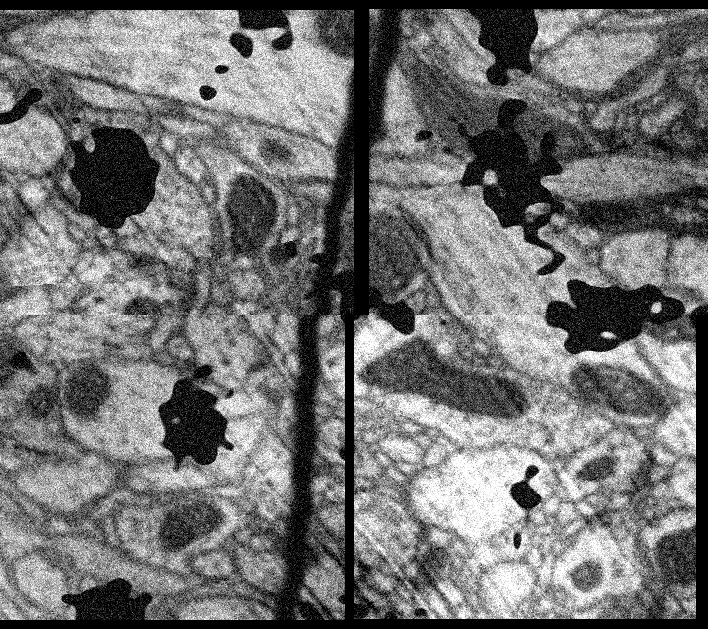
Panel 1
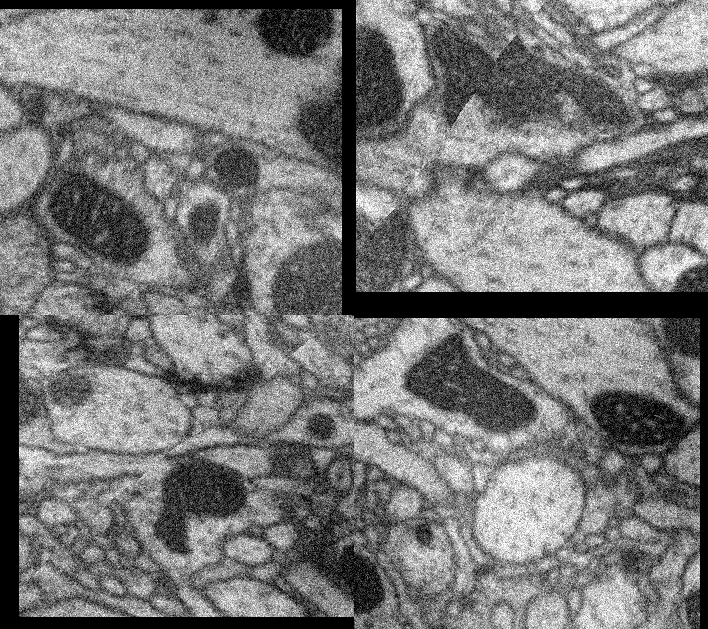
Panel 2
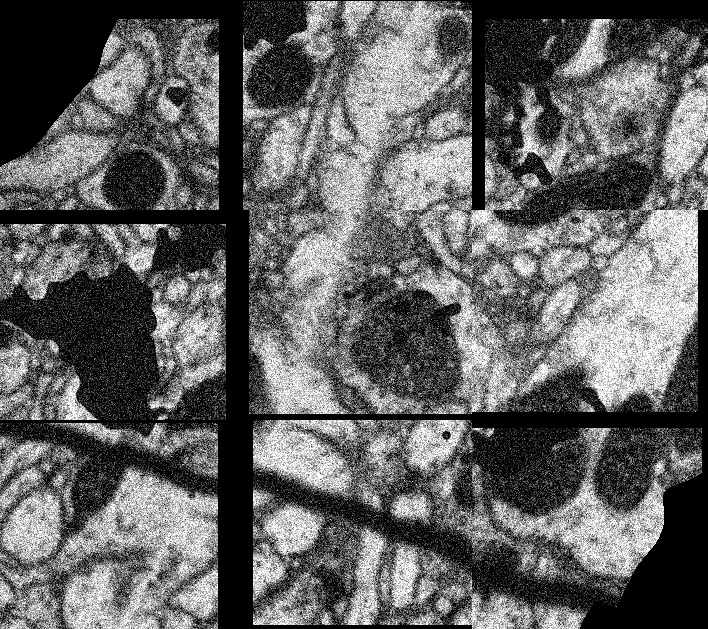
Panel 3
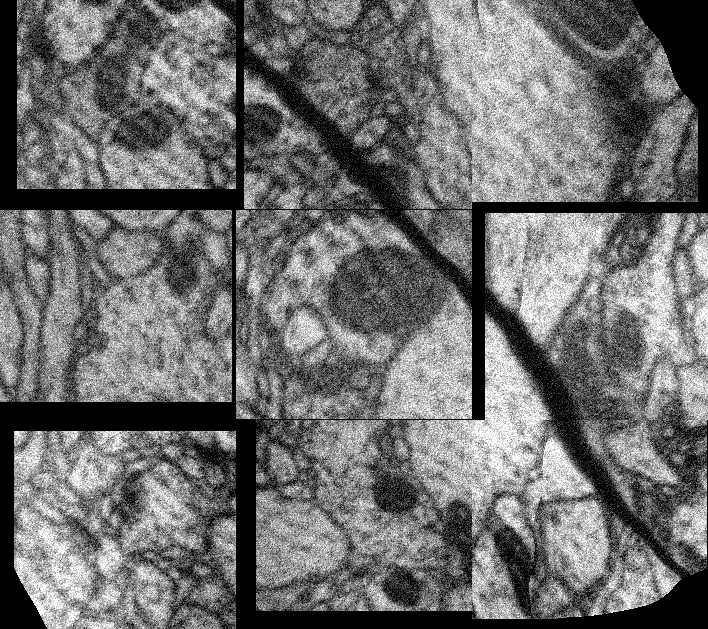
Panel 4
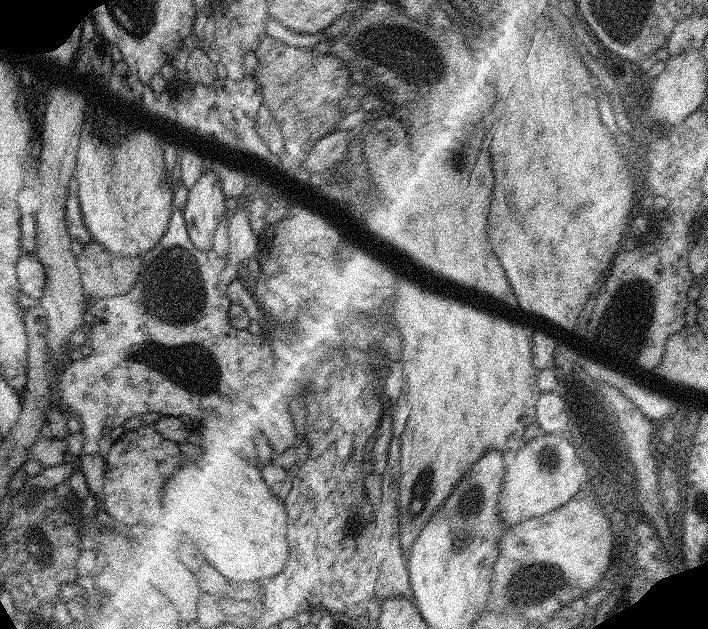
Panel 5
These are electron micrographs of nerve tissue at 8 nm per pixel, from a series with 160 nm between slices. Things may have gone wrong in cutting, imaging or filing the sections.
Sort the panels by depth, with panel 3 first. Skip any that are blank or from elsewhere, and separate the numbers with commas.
3, 2, 1, 4, 5

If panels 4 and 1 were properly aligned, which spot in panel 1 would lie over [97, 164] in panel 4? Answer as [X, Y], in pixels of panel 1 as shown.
[92, 462]

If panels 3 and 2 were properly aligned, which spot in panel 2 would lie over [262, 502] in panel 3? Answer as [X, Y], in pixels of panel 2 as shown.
[631, 244]

